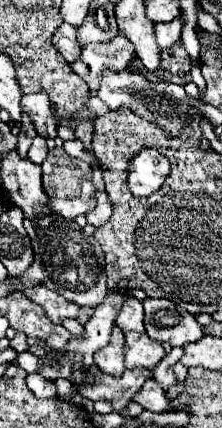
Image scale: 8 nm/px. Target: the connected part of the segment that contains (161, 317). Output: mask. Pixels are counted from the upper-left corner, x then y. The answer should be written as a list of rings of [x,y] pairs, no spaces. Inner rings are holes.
[[[154,297],[144,299],[144,327],[152,339],[172,347],[182,347],[204,335],[194,315],[178,311],[178,305],[168,299]]]

